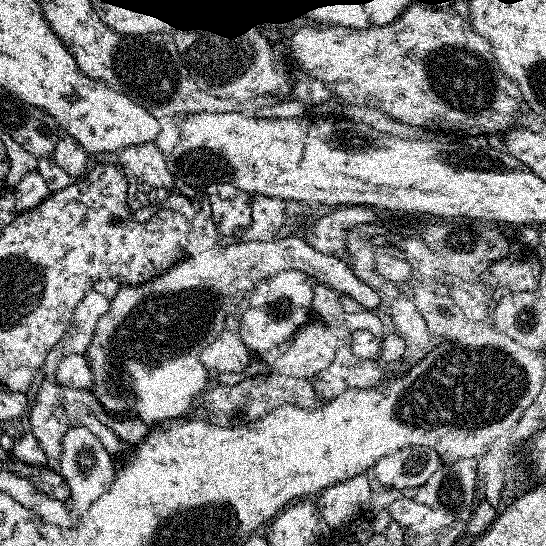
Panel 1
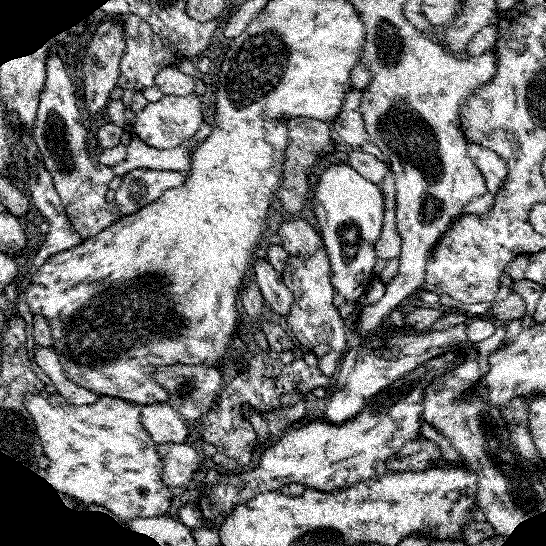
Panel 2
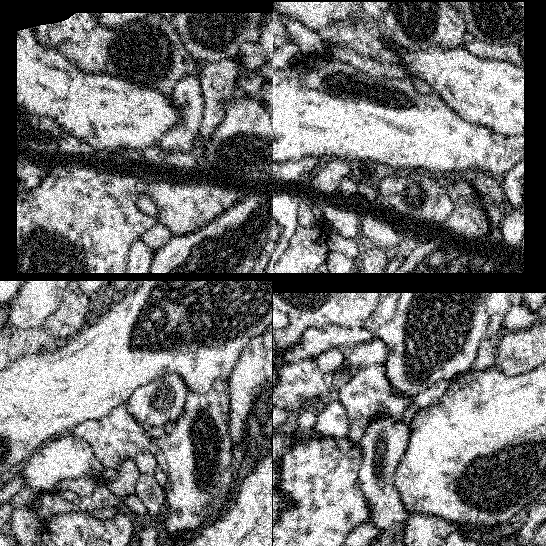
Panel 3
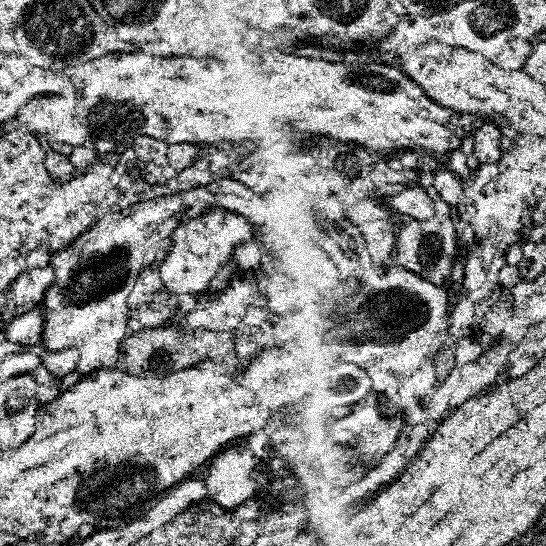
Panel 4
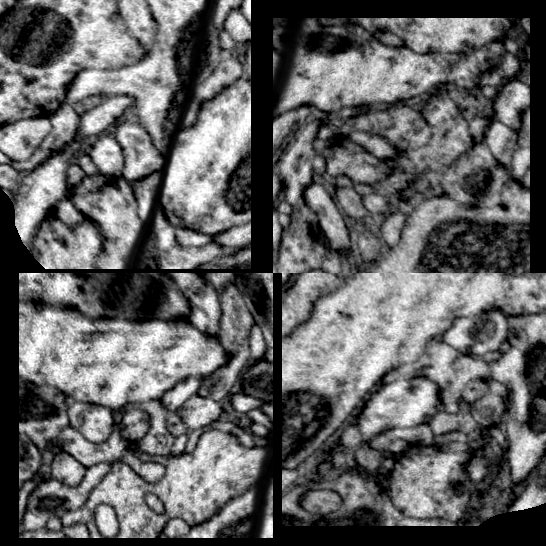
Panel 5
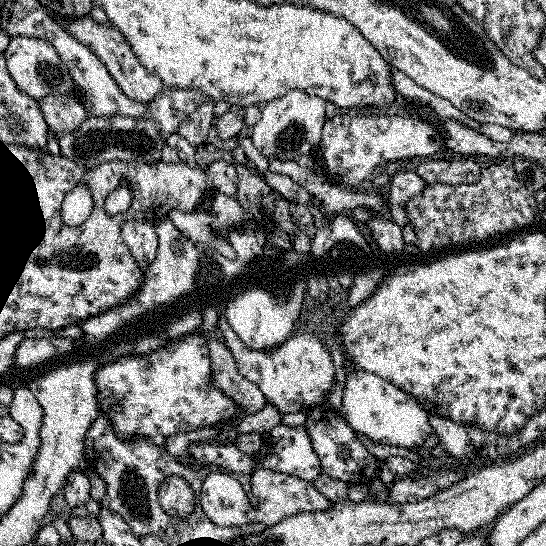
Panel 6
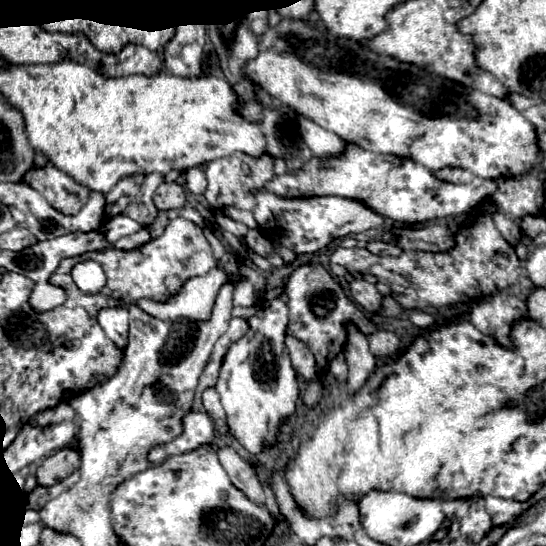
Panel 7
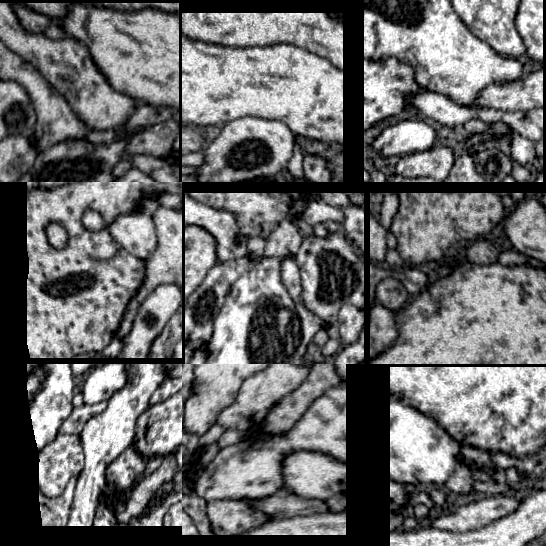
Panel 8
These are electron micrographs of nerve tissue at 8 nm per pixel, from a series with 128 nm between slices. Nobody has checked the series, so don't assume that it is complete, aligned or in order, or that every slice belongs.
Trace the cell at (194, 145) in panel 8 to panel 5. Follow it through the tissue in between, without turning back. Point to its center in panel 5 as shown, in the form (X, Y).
(200, 413)

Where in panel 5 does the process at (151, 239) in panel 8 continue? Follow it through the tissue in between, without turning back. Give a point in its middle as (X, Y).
(133, 8)

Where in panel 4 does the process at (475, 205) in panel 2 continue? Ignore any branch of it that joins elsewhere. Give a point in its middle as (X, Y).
(40, 258)

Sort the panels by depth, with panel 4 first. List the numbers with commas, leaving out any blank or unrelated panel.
4, 1, 3, 5, 2, 7, 6, 8

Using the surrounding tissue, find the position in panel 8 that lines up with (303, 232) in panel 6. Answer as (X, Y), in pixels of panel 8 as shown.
(292, 231)

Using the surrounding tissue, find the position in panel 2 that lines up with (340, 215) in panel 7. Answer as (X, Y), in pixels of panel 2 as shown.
(344, 414)

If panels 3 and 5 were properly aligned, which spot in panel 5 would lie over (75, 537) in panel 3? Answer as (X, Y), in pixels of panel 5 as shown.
(418, 483)

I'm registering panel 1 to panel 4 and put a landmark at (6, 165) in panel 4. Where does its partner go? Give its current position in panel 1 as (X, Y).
(94, 199)

